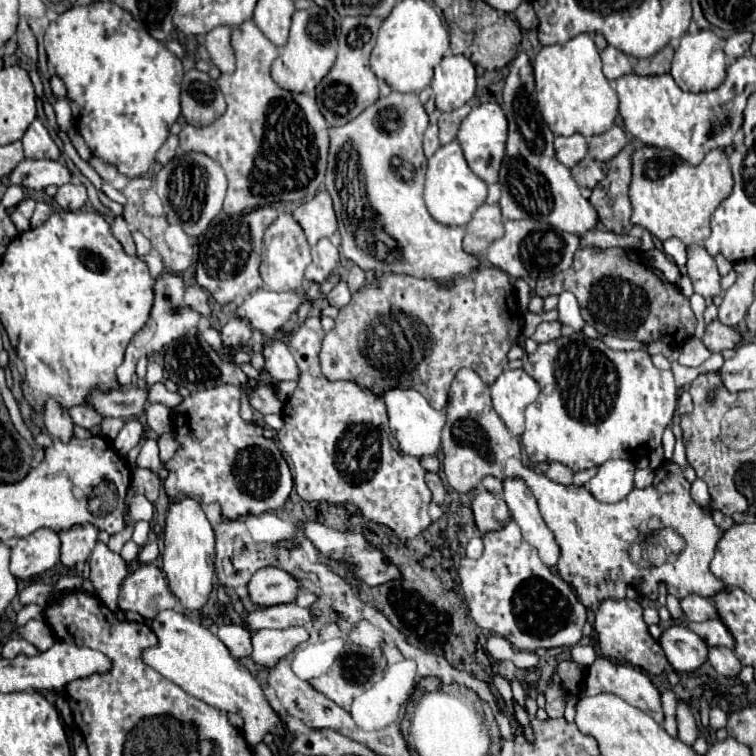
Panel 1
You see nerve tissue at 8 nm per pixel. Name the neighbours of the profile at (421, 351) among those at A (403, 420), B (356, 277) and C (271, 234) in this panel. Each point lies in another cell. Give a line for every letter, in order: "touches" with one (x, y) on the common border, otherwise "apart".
A: touches (401, 386)
B: touches (360, 289)
C: apart

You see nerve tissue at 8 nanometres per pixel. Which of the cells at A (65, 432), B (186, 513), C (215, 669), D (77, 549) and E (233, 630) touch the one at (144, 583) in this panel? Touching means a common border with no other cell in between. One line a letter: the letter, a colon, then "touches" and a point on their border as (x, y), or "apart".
A: apart
B: touches (168, 587)
C: touches (164, 609)
D: apart
E: apart

